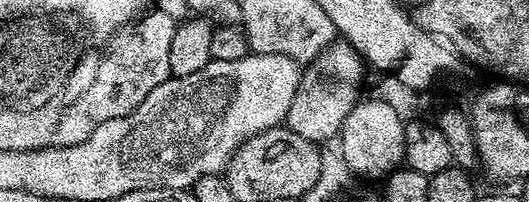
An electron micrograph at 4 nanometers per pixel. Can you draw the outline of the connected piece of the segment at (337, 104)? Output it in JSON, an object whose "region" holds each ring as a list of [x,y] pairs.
{"region":[[[346,42],[328,44],[319,53],[311,66],[301,74],[301,85],[297,87],[295,98],[287,110],[283,121],[284,127],[290,128],[299,138],[307,138],[315,145],[324,145],[324,140],[336,141],[341,134],[341,127],[357,104],[359,93],[357,83],[361,75],[367,72],[362,56]]]}

